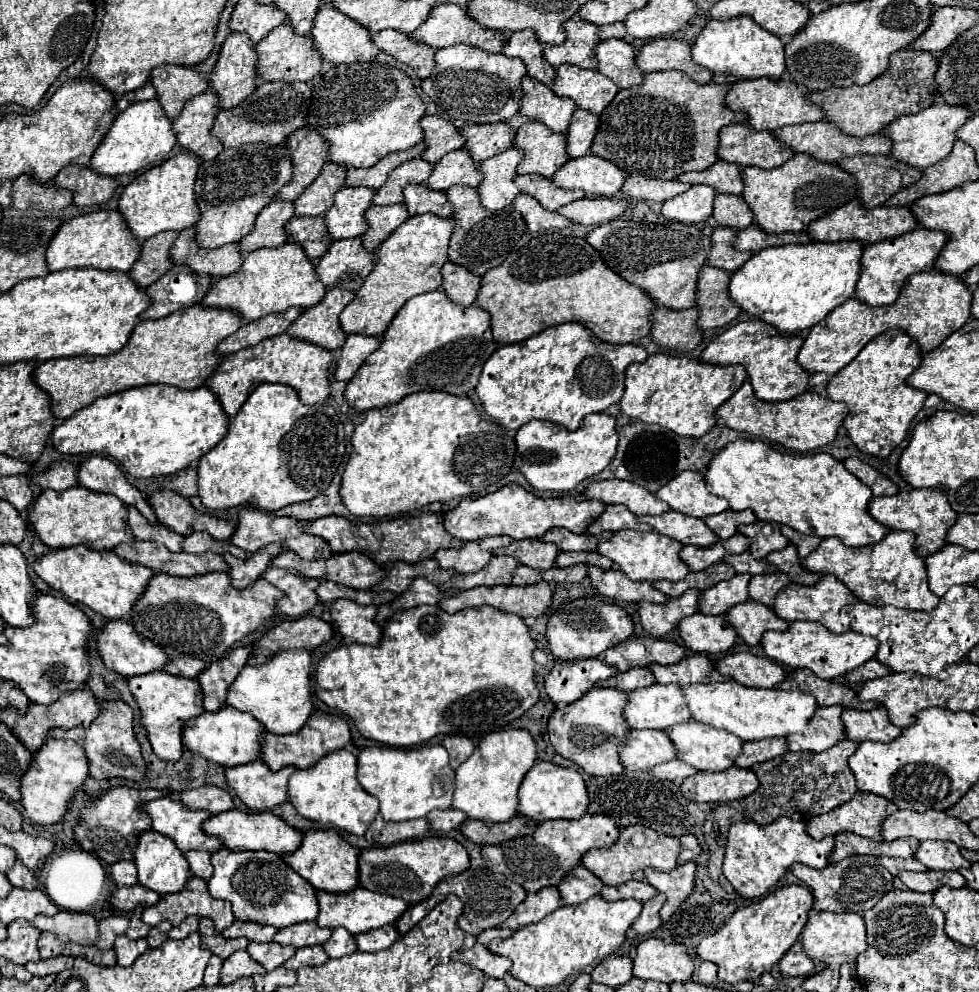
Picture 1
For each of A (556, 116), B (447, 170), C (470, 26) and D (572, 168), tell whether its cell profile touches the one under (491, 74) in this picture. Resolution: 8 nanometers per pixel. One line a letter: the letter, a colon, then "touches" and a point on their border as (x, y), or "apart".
A: touches (523, 93)
B: apart
C: touches (471, 44)
D: apart

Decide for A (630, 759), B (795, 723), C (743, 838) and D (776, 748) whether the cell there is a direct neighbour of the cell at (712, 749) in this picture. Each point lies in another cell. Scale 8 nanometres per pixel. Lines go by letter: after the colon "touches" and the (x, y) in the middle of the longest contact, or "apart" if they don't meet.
A: touches (670, 742)
B: touches (718, 728)
C: apart
D: touches (738, 753)

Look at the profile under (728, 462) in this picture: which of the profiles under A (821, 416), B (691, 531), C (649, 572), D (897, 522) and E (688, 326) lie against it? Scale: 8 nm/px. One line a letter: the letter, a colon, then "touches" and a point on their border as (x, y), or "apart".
A: touches (779, 447)
B: apart
C: apart
D: touches (873, 516)
E: apart

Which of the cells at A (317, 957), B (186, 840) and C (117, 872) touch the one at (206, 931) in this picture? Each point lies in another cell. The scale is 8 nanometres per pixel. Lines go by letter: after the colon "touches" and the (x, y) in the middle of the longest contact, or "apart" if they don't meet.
A: apart
B: apart
C: apart

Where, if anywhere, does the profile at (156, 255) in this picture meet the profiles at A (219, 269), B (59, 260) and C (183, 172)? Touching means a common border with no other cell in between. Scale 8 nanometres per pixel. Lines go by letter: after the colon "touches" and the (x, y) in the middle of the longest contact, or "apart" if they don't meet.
A: touches (171, 248)
B: touches (137, 258)
C: touches (159, 233)

